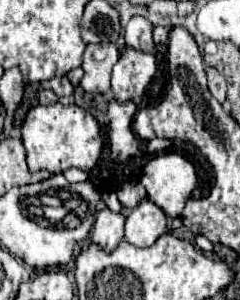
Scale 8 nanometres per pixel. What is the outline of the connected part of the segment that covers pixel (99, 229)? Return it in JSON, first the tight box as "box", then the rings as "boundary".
{"box":[91,210,125,252],"boundary":[[[101,210],[97,214],[97,222],[91,230],[91,244],[99,244],[105,252],[113,252],[117,244],[123,240],[123,224],[125,224],[125,214],[115,214],[111,210]]]}

